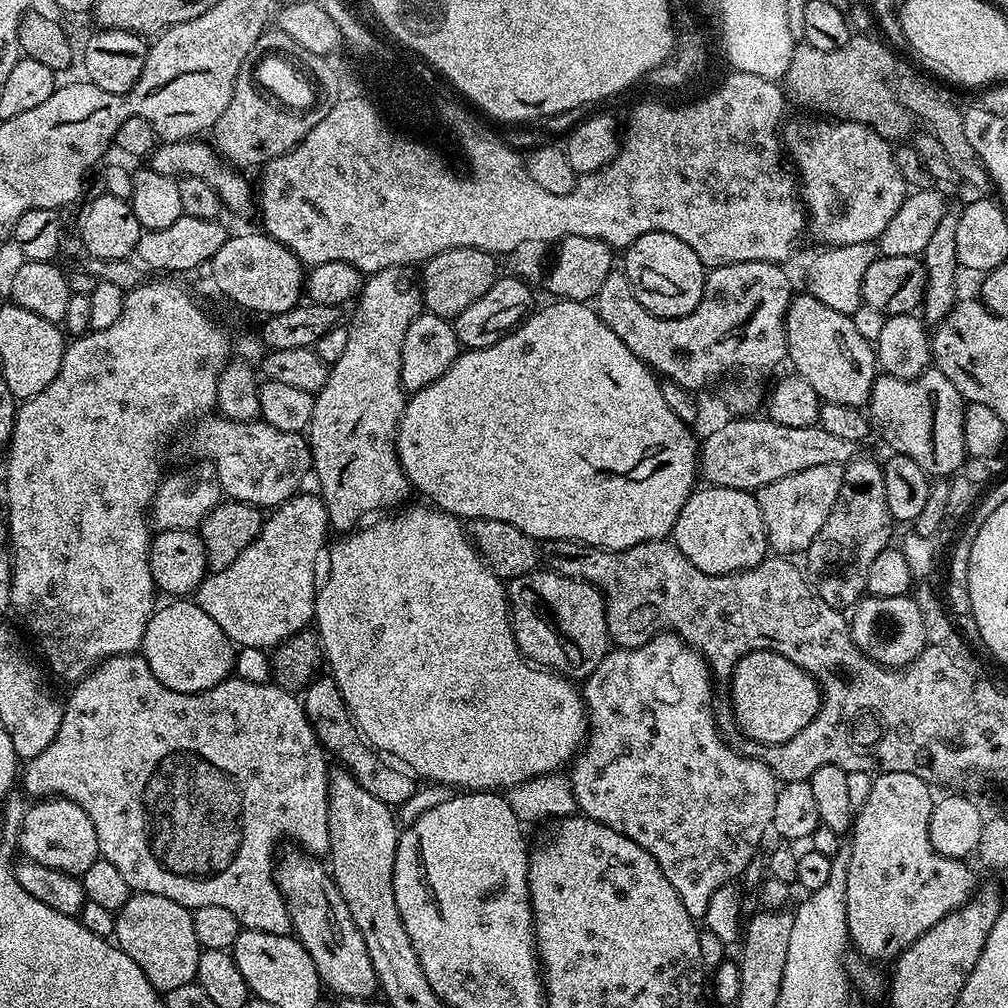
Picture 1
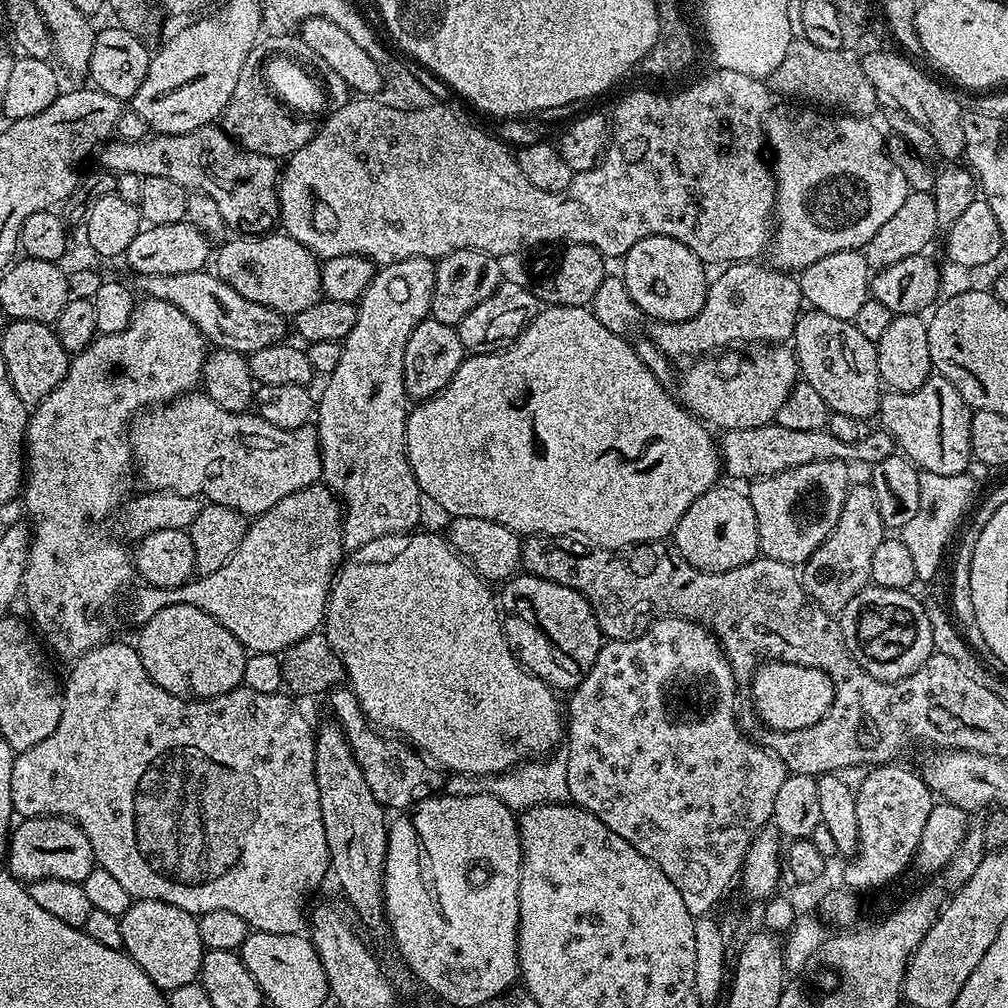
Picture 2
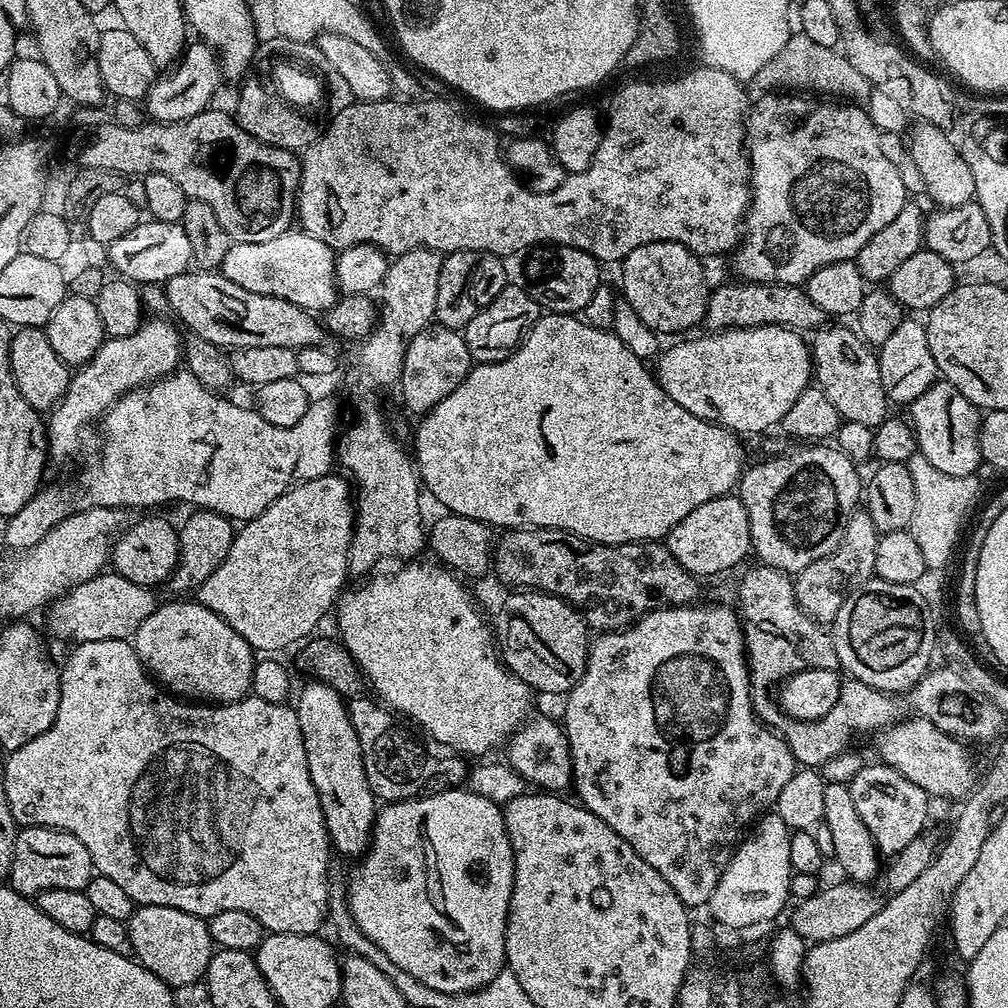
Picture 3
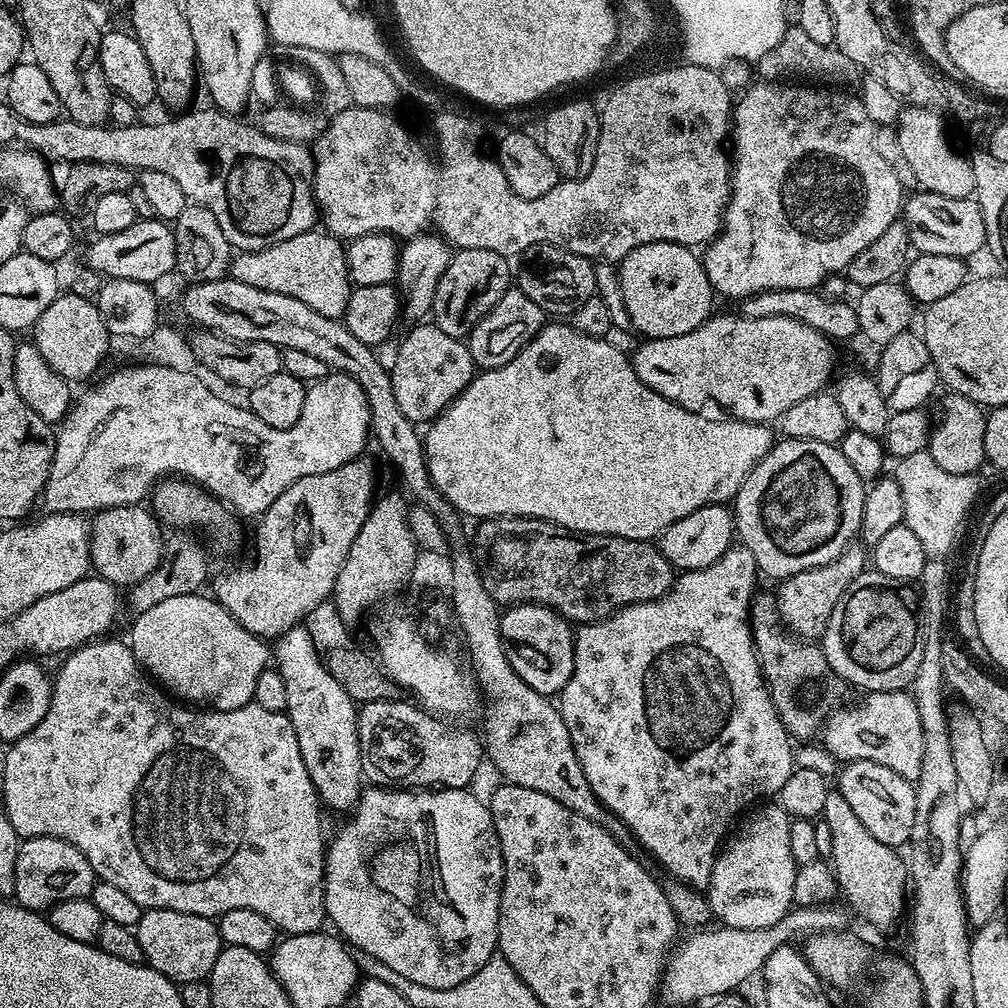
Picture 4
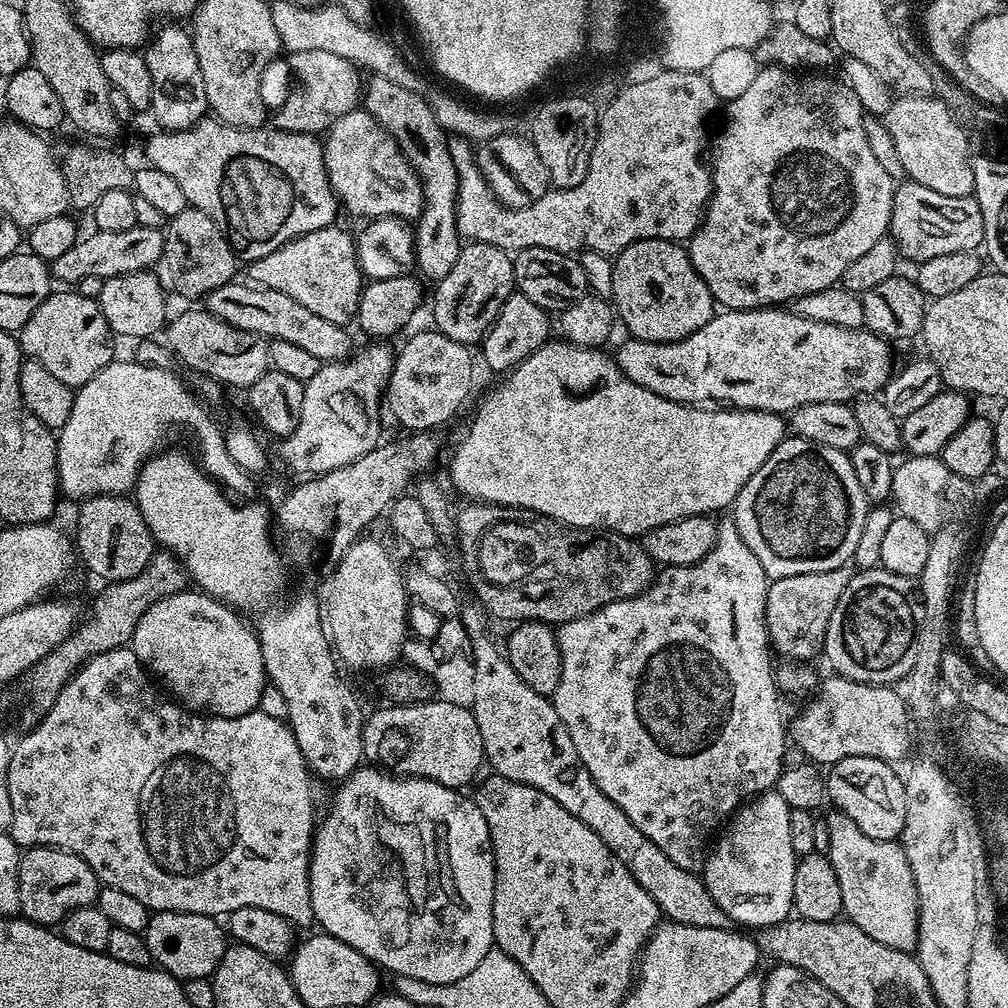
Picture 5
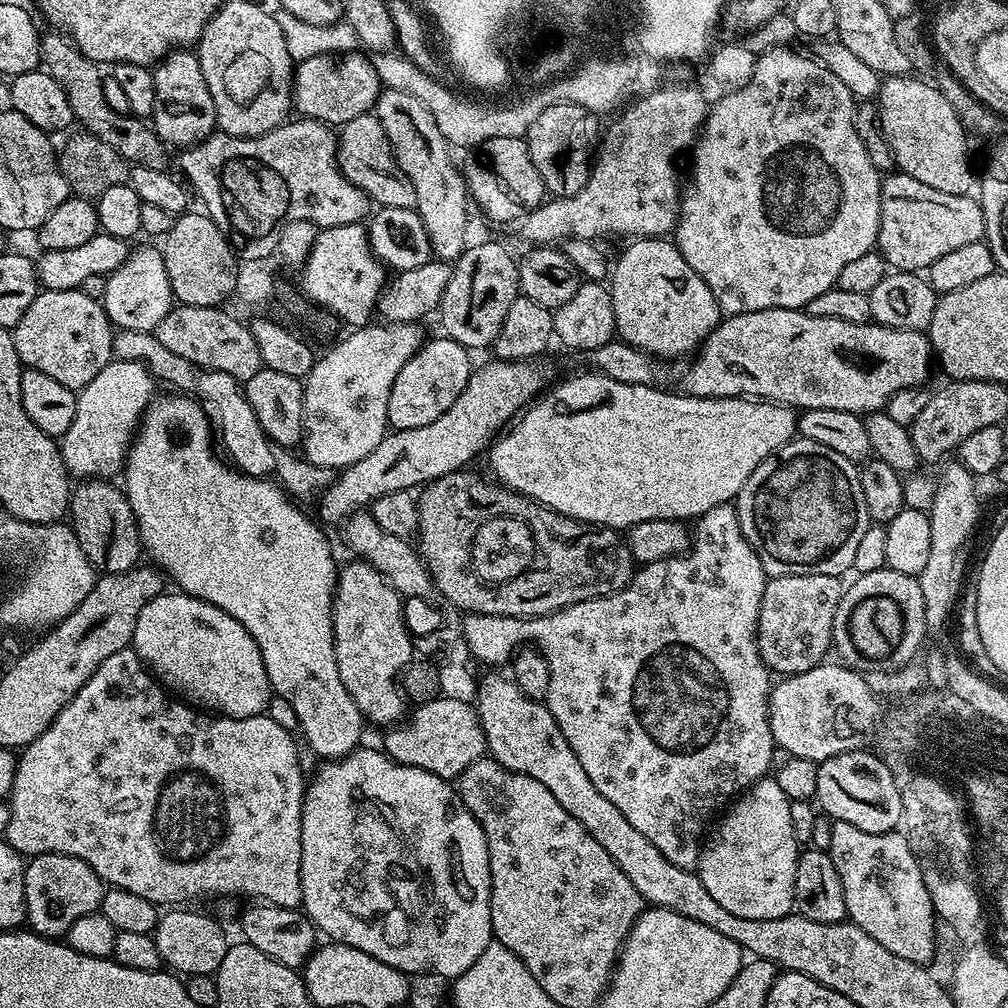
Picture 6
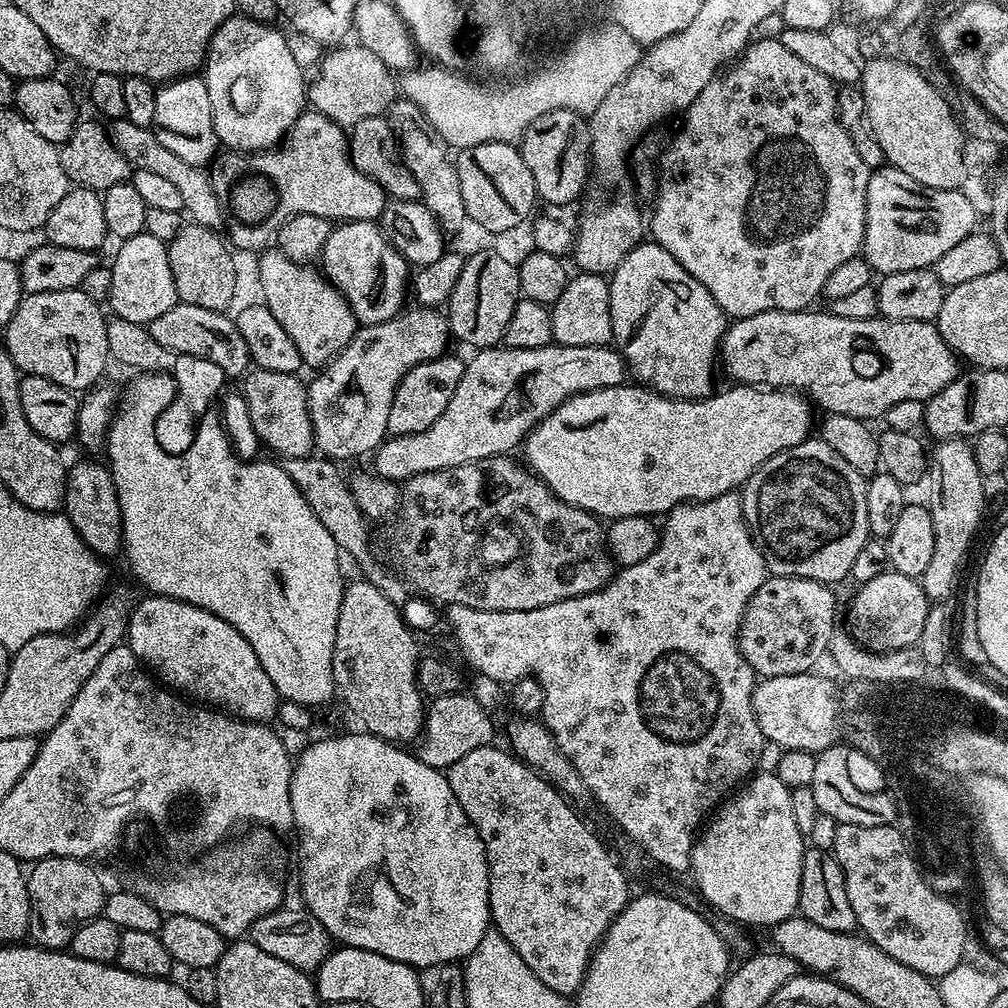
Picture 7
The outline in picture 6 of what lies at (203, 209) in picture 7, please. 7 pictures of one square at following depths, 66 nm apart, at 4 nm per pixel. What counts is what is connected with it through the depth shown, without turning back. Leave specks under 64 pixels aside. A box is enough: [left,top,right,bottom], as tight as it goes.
[40,30,169,170]

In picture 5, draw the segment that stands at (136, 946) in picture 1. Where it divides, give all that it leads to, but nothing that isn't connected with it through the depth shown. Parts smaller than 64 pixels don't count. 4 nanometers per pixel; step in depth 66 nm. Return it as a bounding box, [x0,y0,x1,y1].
[142,912,226,982]

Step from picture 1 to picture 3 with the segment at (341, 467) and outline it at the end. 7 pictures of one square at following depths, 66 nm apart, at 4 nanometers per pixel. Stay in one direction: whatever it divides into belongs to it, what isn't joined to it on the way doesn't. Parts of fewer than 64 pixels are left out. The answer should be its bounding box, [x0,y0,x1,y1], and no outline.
[334,248,444,573]

